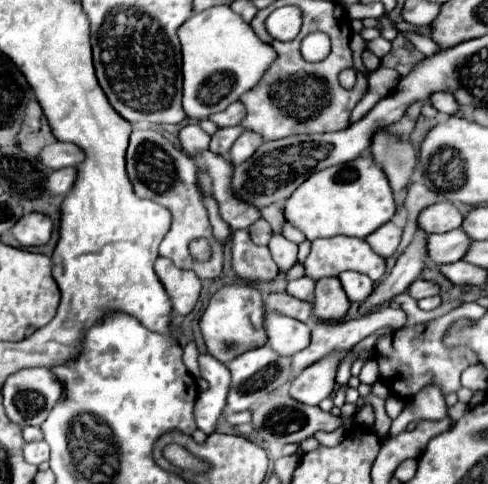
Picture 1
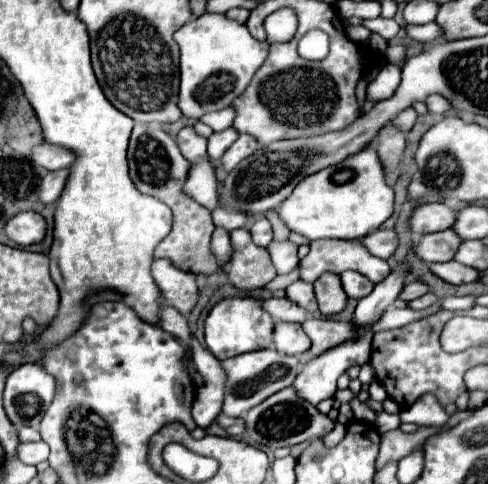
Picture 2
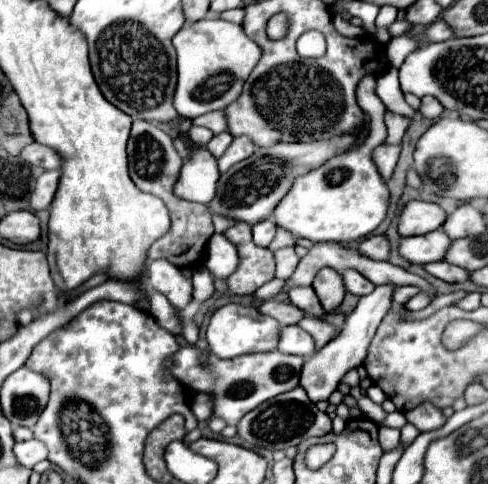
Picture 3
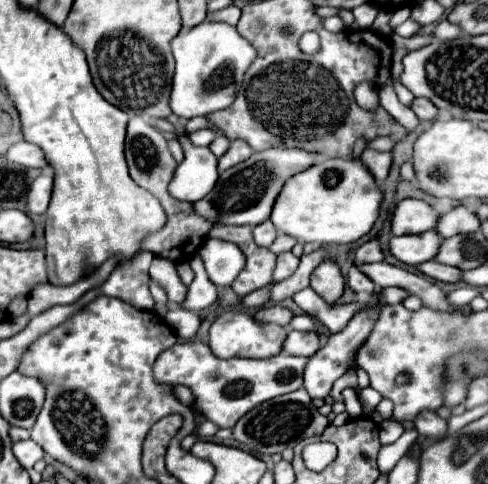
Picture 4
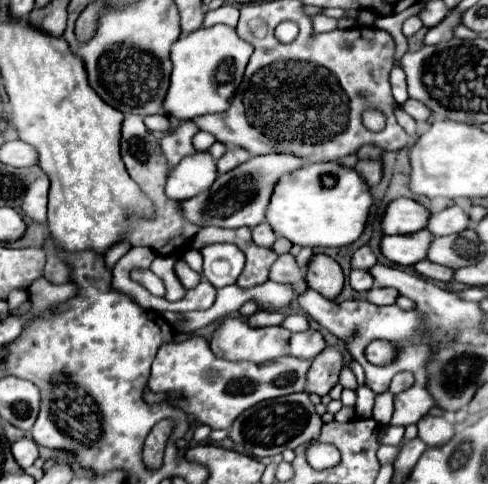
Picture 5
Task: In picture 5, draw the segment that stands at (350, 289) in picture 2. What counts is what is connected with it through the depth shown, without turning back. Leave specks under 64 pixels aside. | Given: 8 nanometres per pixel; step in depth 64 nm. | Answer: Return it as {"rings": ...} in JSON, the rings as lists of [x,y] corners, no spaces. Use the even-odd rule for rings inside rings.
{"rings":[[[352,270],[350,272],[350,286],[356,292],[368,292],[374,286],[374,280],[366,270]]]}

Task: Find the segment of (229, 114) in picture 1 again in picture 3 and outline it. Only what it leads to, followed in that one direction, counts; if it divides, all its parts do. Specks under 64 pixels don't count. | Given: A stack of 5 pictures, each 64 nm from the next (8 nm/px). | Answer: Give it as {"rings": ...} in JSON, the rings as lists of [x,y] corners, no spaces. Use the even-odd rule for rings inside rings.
{"rings":[[[220,110],[220,112],[208,112],[208,114],[198,116],[196,120],[192,120],[192,124],[224,132],[226,130],[226,114],[224,114],[224,110]]]}

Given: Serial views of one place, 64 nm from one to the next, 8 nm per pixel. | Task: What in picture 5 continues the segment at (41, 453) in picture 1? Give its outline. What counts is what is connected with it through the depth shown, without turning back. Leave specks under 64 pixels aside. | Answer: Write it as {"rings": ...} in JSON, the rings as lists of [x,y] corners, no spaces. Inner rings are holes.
{"rings":[[[22,438],[18,442],[12,444],[12,454],[16,458],[16,462],[22,466],[22,468],[28,468],[36,462],[36,458],[40,456],[38,454],[38,444],[30,438]]]}

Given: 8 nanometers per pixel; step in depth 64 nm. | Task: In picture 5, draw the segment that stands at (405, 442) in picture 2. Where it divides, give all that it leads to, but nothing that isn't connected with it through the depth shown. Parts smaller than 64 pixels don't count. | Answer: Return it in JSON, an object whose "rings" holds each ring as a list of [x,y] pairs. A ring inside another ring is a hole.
{"rings":[[[388,424],[384,426],[384,434],[380,438],[382,444],[398,444],[398,440],[402,440],[404,436],[404,426],[394,426],[394,424]]]}

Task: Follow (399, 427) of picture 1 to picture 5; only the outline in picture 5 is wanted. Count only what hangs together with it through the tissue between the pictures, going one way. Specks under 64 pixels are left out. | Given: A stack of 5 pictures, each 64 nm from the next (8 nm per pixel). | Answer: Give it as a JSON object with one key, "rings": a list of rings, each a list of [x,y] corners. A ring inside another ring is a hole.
{"rings":[[[428,414],[418,420],[418,436],[426,442],[426,446],[436,448],[440,444],[446,444],[454,436],[454,424],[450,422],[450,418]]]}

